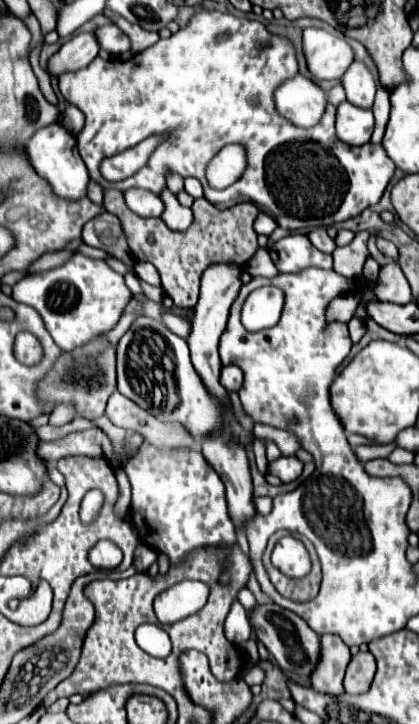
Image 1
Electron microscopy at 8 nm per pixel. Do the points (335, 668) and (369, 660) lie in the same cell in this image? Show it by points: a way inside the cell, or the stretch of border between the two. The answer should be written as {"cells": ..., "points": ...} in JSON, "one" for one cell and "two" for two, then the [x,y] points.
{"cells":"two","points":[[346,695],[346,691],[344,688],[344,676],[346,673],[346,668],[350,663],[352,653]]}

